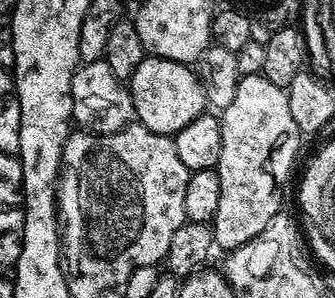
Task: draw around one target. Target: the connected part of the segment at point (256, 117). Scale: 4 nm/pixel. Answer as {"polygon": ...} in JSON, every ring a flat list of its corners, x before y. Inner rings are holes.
{"polygon":[[244,74,237,84,237,96,233,96,233,104,229,104,229,108,221,111,219,118,219,127,221,128,221,156,219,157,219,165,217,167,221,176,221,201,217,208,217,216,213,223,215,232,216,247,223,252,230,252,237,249,241,244,245,244,249,240,253,240,253,236,257,236,257,232,261,232,261,228,265,228,265,224,269,224,269,220,273,220,273,216,277,216,283,209,283,185,291,178,291,169,295,166,295,157,299,154,299,141,301,135,297,128,296,122,293,121,293,111,289,109,289,96,286,89,277,84,273,84,262,74]]}

